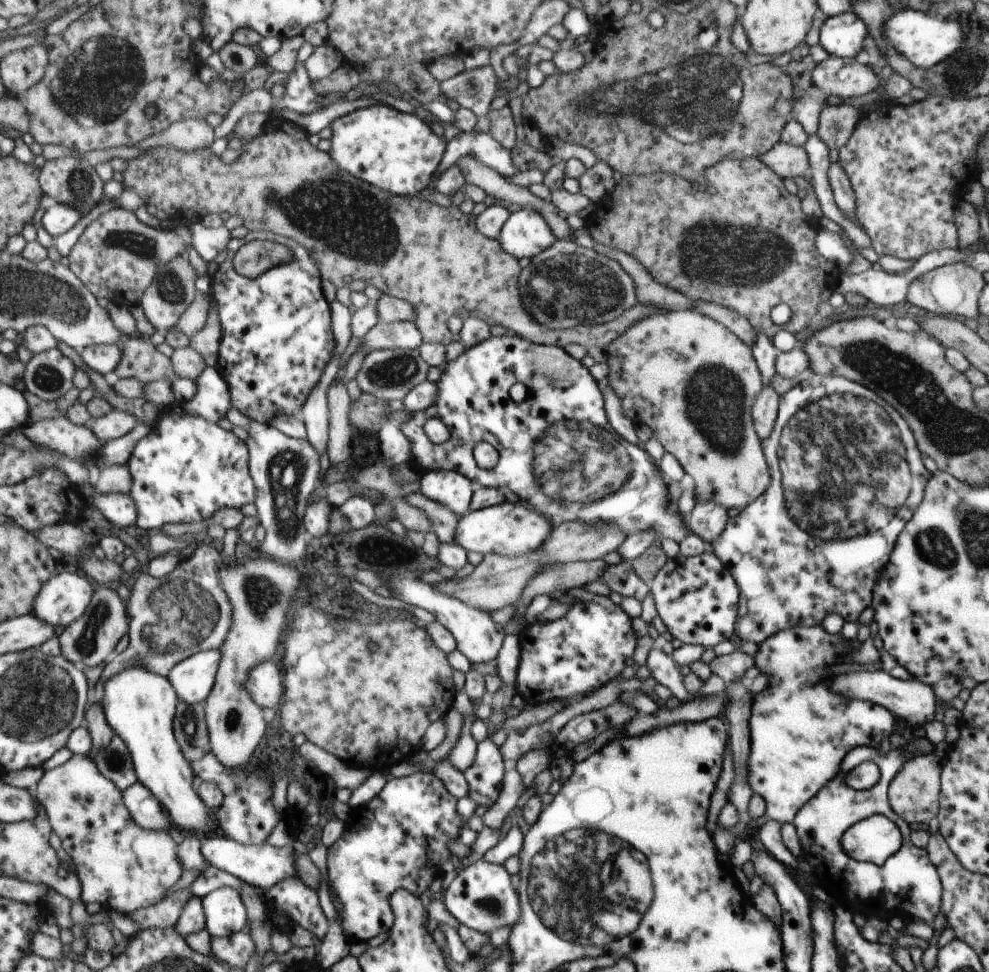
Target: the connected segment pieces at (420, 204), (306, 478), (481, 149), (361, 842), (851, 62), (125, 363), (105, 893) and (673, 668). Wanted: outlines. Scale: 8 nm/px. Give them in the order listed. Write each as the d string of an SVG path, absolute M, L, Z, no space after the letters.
M270 118L262 133L242 146L239 160L231 164L225 164L210 148L185 152L163 147L148 149L126 162L185 162L185 200L181 200L181 210L175 212L177 216L174 220L177 223L194 224L208 214L222 217L235 215L243 218L244 225L251 231L271 231L294 238L307 248L323 272L323 280L333 282L337 288L363 280L365 285L371 284L383 295L409 302L415 312L414 325L421 333L423 343L446 345L450 335L445 322L449 316L457 316L462 319L479 317L489 327L503 326L505 330L537 344L563 348L567 343L575 343L584 349L593 346L605 350L637 320L661 312L651 304L636 302L615 320L599 326L578 325L551 330L537 324L519 302L518 276L521 269L518 260L507 253L498 240L487 238L478 231L476 216L464 214L455 206L443 207L430 203L419 196L393 196L367 181L355 178L331 158L330 151L324 152L313 146L306 133L283 118Z
M252 421L245 440L250 448L250 472L258 486L257 500L260 526L267 530L265 540L255 543L254 554L281 564L297 564L308 556L307 545L312 537L304 518L309 496L321 484L321 455L309 439L290 437L277 427Z
M458 132L447 141L447 148L443 152L443 158L439 162L437 172L429 180L429 192L435 188L435 180L445 169L455 165L455 160L465 155L473 157L481 164L489 166L503 178L513 176L517 171L511 164L509 150L501 147L489 132Z
M417 771L407 776L391 778L375 798L355 809L351 808L342 835L328 848L326 856L330 885L342 902L343 908L339 910L339 916L351 943L366 942L383 932L387 933L393 926L394 914L390 908L390 896L394 894L395 888L403 888L419 896L425 892L429 882L436 878L437 866L447 862L451 856L447 844L457 838L457 832L463 824L455 804L456 798L443 788L443 784L433 774Z
M828 57L811 72L812 90L824 96L857 98L877 90L882 84L877 71L853 58Z
M132 334L125 336L120 344L123 358L112 380L137 378L149 384L158 380L172 382L177 378L172 358L159 352L149 340Z
M73 754L62 765L44 773L33 788L51 820L54 832L63 838L63 849L70 855L73 875L83 884L83 898L87 902L99 902L104 908L115 909L124 915L160 903L169 890L183 876L183 865L178 855L178 846L168 830L141 828L123 800L123 790L108 779L90 755Z
M651 649L647 653L644 665L657 684L668 688L680 702L685 701L684 696L687 696L687 692L683 688L682 671L673 662L671 656L661 649Z

